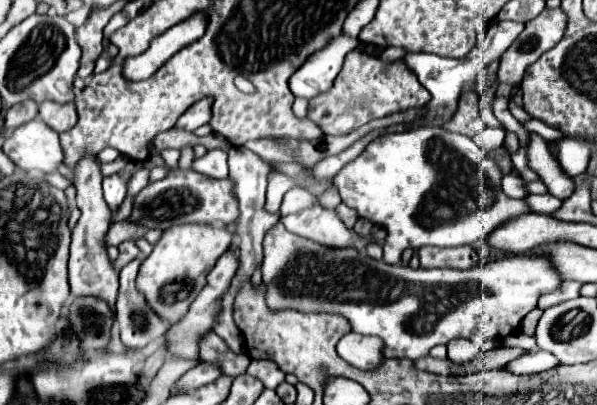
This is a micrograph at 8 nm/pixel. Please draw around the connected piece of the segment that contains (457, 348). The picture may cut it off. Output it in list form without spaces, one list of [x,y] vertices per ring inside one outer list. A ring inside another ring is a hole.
[[[452,341],[448,343],[448,347],[450,347],[450,359],[454,361],[470,361],[478,353],[470,341]]]

